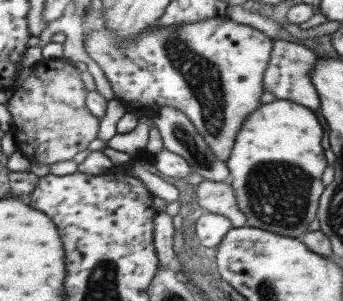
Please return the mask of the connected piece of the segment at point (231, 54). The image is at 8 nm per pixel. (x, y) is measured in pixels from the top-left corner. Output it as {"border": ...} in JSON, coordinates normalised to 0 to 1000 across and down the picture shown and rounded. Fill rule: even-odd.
{"border":[[[659,53],[490,90],[461,90],[461,80],[449,80],[373,136],[338,123],[332,103],[321,103],[300,73],[303,56],[280,70],[277,93],[251,126],[248,163],[297,226],[338,326],[364,342],[408,339],[408,372],[437,389],[478,352],[519,359],[560,402],[627,518],[662,535],[711,399],[746,359],[764,352],[758,319],[770,312],[767,259],[799,133],[781,126],[770,106],[717,80],[688,76]]]}

